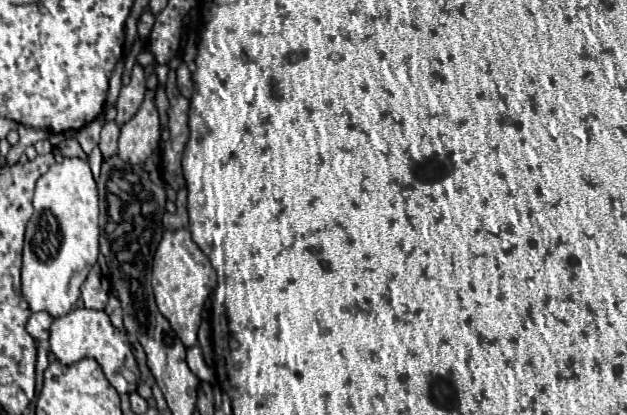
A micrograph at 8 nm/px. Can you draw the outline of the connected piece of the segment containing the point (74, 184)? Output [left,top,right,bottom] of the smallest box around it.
[22,158,99,318]

